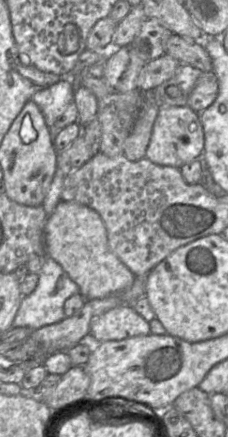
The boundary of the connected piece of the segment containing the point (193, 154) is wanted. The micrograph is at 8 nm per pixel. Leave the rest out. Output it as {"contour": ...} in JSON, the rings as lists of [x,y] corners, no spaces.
{"contour":[[[166,106],[160,108],[158,112],[145,158],[161,166],[180,169],[192,160],[202,159],[204,143],[200,113],[193,111],[188,106]]]}

